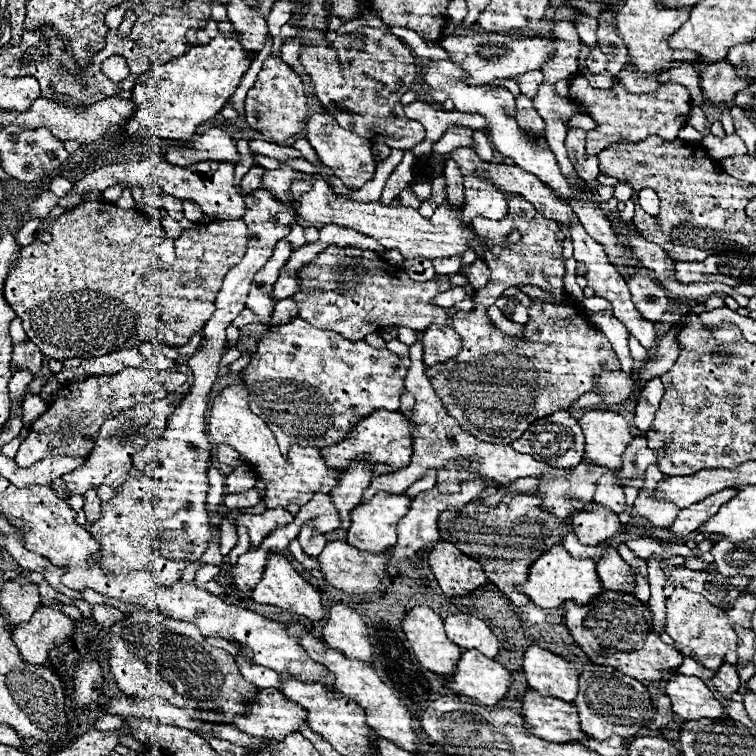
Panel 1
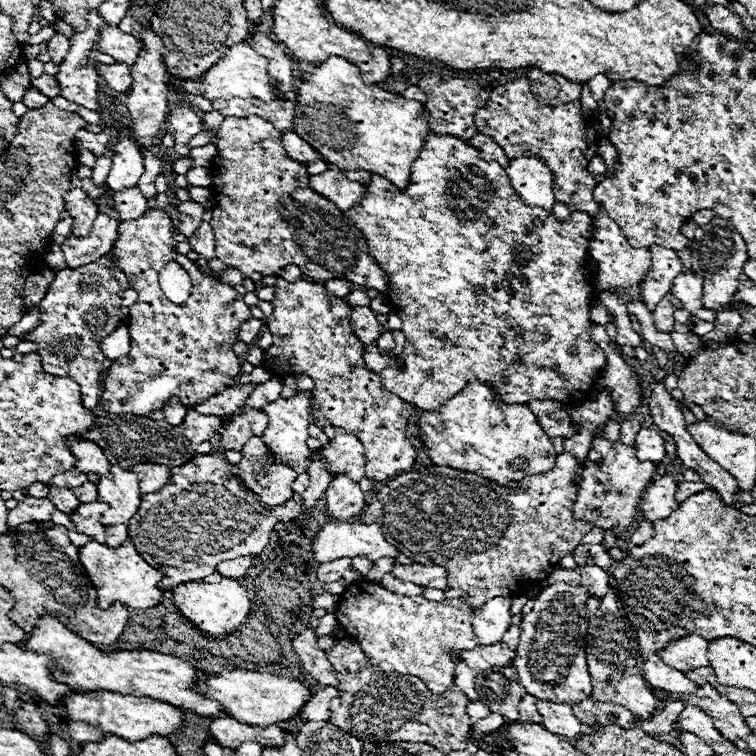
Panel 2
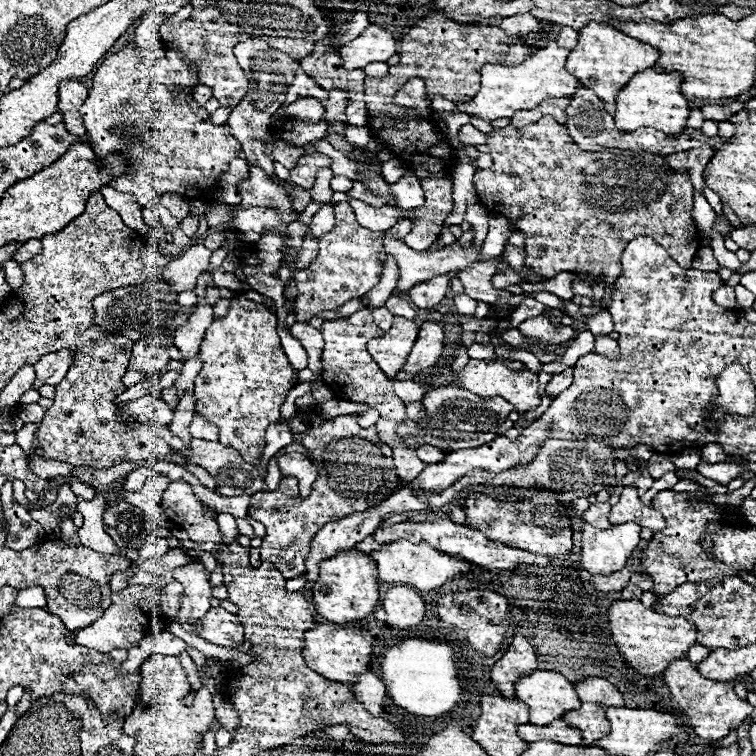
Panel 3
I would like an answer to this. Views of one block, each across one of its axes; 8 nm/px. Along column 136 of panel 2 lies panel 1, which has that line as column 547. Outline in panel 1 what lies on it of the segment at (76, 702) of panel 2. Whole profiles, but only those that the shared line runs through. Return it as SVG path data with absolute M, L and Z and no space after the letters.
M528 690L522 700L522 716L526 728L548 742L578 742L584 740L584 732L578 722L578 710L574 704L564 702L554 696L540 696L534 690Z

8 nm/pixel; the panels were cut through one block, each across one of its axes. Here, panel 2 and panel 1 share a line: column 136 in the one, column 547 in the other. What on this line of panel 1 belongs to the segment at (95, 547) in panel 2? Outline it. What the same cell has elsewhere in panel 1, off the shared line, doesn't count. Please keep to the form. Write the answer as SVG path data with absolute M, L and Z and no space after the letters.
M554 546L548 552L544 552L534 566L530 566L528 572L528 582L520 584L518 588L520 592L524 592L536 606L540 608L562 608L568 600L574 600L576 604L590 604L594 596L598 596L604 588L600 584L600 578L596 574L596 564L586 558L586 560L576 560L572 558L566 548L562 546Z

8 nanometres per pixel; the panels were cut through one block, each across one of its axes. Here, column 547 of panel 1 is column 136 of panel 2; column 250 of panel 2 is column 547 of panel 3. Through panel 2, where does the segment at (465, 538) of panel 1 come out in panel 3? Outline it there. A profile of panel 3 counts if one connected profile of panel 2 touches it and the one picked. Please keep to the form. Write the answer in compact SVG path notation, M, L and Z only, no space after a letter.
M528 490L522 498L494 498L486 494L470 494L466 498L466 518L474 530L508 544L510 548L520 548L542 556L562 556L572 550L572 528L568 518L568 508L560 504L546 490Z

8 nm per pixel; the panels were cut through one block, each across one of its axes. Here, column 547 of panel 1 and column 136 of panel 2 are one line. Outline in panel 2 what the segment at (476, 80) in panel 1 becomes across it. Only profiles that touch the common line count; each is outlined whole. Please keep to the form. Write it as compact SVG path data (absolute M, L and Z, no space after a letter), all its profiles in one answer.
M102 26L96 48L102 54L112 56L116 62L124 62L130 66L138 60L142 46L144 44L138 38L122 32L118 26Z

